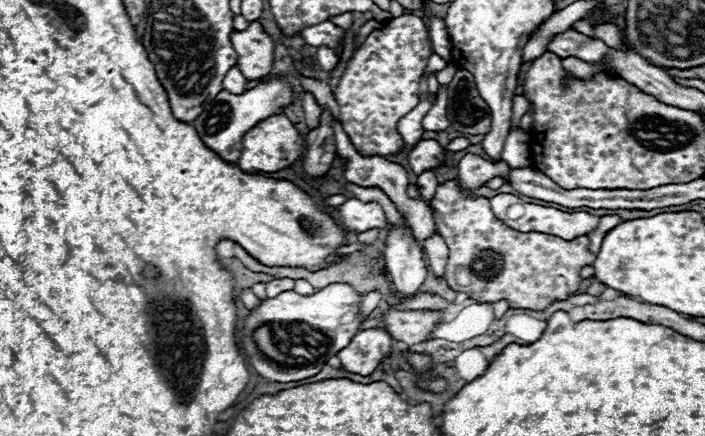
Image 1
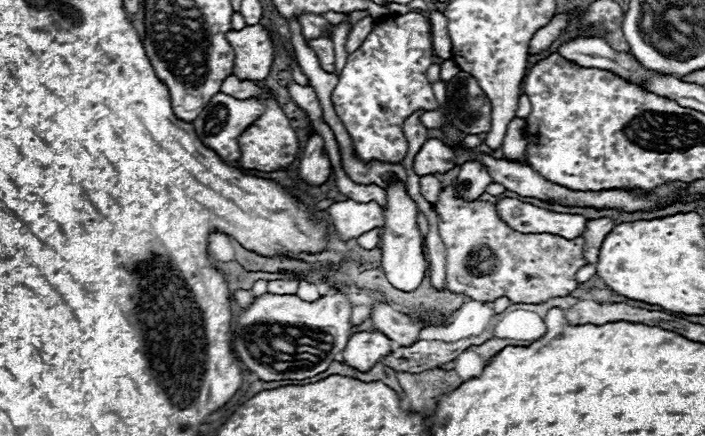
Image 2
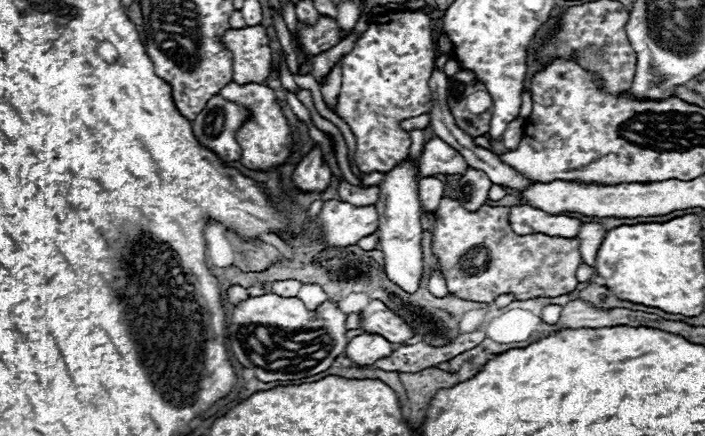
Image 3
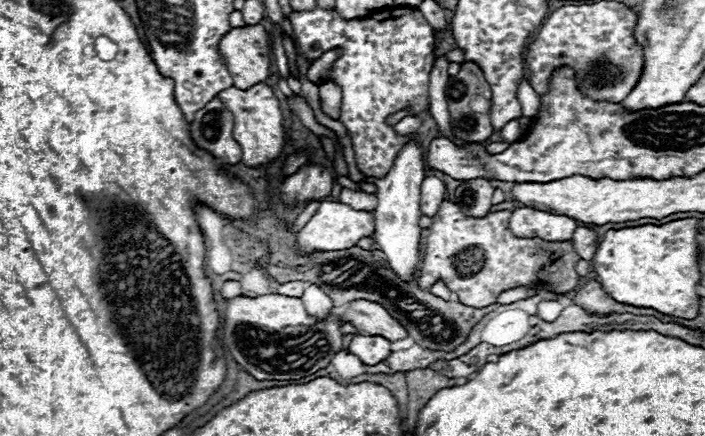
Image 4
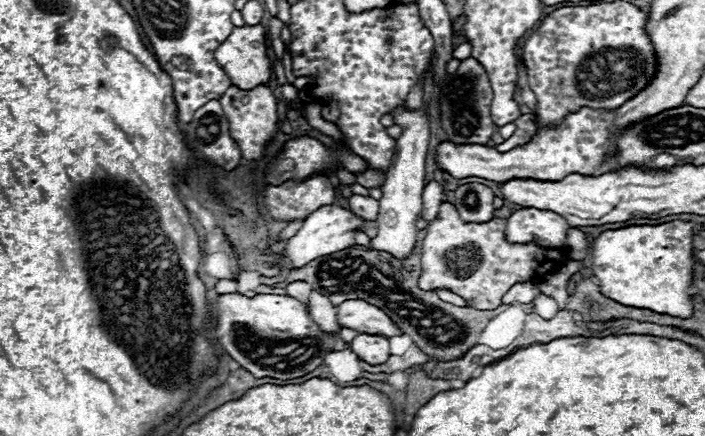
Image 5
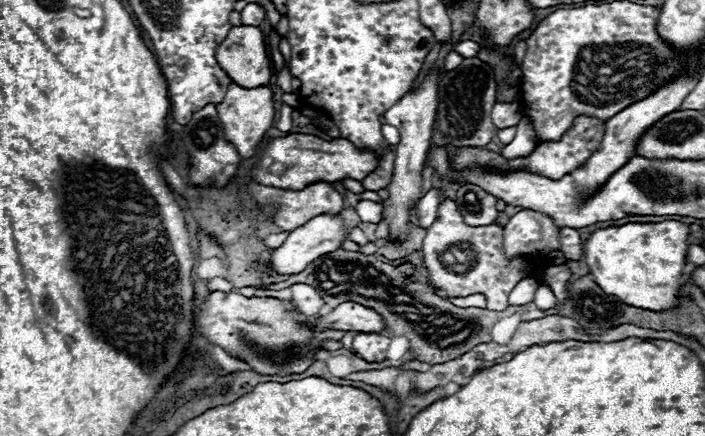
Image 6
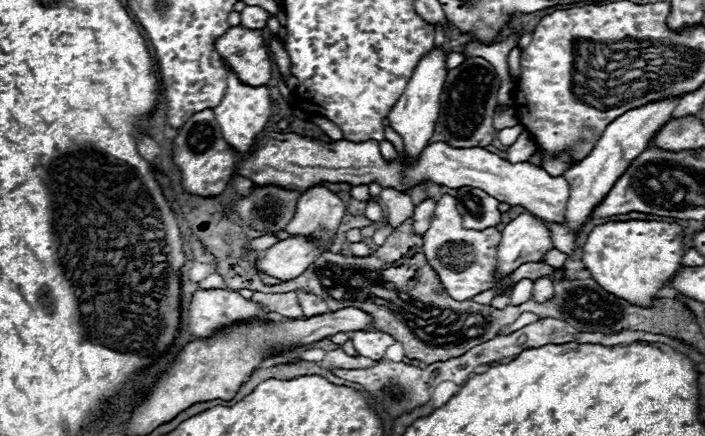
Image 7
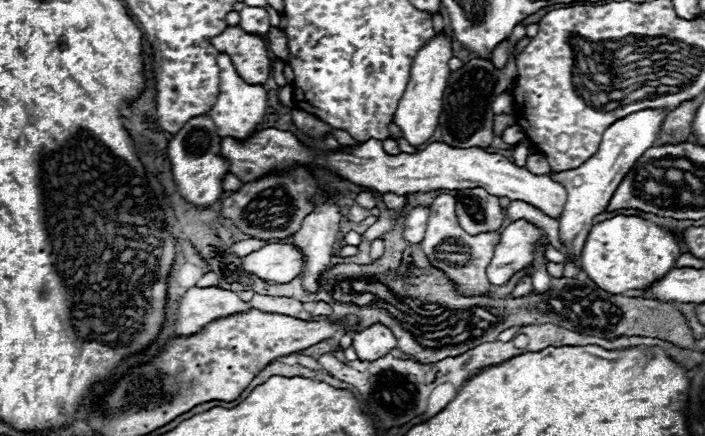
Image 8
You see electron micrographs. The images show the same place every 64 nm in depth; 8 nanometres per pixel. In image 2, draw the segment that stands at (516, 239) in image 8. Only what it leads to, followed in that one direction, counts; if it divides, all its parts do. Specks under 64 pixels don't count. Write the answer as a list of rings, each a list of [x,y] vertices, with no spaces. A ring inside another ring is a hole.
[[[500,198],[496,204],[498,214],[510,228],[522,234],[554,234],[562,238],[576,238],[584,232],[586,218],[578,214],[558,214],[534,204],[526,204],[514,198]]]

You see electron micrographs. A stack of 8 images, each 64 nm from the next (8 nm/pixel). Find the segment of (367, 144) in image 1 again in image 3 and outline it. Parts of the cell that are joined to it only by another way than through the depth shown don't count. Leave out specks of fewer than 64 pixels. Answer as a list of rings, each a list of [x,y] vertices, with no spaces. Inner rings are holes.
[[[386,10],[370,20],[370,28],[358,36],[354,48],[342,58],[342,90],[336,114],[350,126],[356,136],[354,162],[360,172],[388,172],[402,162],[410,148],[410,134],[400,128],[404,118],[414,118],[432,110],[428,78],[436,62],[436,44],[432,36],[432,20],[420,10]]]

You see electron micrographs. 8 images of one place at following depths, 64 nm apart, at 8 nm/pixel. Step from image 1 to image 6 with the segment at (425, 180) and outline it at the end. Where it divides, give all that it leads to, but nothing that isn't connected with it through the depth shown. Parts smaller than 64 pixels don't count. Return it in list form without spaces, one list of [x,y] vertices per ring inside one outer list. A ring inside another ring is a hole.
[[[430,190],[426,192],[424,198],[420,198],[420,202],[416,204],[416,216],[420,220],[420,228],[430,228],[430,224],[436,220],[436,210],[440,204],[440,196],[438,190]]]

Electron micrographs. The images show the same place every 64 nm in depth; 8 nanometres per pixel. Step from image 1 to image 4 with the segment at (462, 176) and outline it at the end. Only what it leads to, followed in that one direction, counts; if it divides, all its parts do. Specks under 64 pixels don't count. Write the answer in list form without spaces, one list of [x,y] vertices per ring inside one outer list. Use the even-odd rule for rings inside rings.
[[[472,178],[456,188],[454,202],[462,208],[466,216],[482,218],[488,214],[492,206],[492,194],[494,194],[494,188],[490,186],[490,180]]]

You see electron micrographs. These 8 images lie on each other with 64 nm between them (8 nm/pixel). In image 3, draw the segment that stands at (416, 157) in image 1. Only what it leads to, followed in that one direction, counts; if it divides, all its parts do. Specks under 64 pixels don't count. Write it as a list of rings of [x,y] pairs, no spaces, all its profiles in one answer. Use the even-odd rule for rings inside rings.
[[[434,136],[432,140],[426,142],[418,162],[420,162],[418,164],[420,176],[434,176],[434,174],[460,174],[460,176],[464,176],[468,170],[464,156],[438,136]]]

